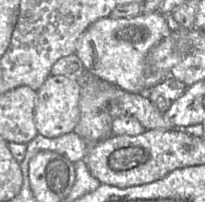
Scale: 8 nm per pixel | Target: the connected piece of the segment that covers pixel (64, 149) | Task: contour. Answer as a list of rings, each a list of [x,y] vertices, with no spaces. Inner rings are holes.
[[[74,132],[66,133],[55,138],[48,138],[37,134],[37,136],[26,145],[26,154],[22,161],[23,175],[27,178],[29,161],[40,151],[56,152],[74,163],[85,158],[88,152],[87,145],[88,144]]]

